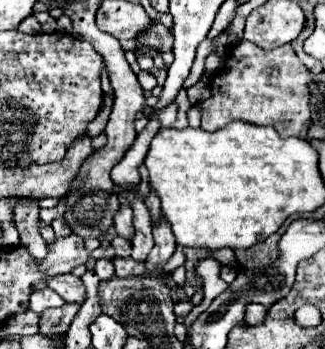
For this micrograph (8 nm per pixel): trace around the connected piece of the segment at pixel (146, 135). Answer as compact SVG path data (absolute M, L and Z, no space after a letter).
M151 118L149 124L137 134L135 144L125 154L125 158L111 170L111 178L115 180L115 184L119 188L125 188L125 190L133 192L133 188L129 188L129 186L131 184L139 184L139 180L141 180L139 166L143 164L143 158L147 156L151 138L157 134L157 130L159 130L159 120L157 118Z

